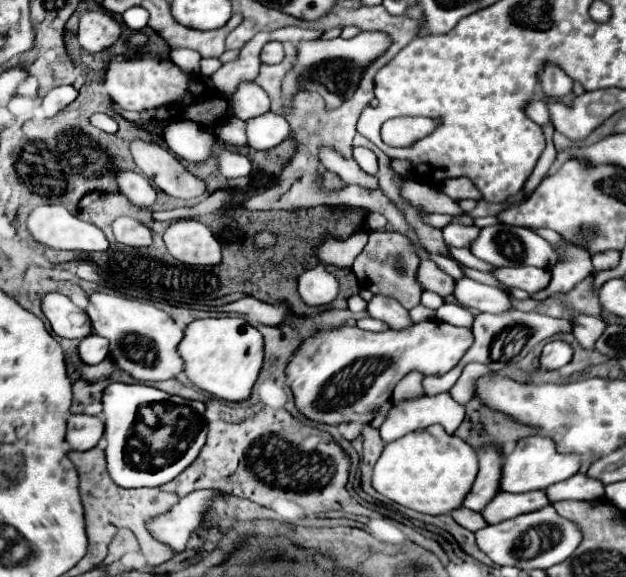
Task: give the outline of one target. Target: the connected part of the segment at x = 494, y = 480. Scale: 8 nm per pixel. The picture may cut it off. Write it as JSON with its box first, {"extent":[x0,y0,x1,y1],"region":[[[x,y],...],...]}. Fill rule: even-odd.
{"extent":[464,447,502,511],"region":[[[486,447],[480,455],[480,471],[478,477],[472,485],[472,491],[464,499],[464,507],[470,511],[482,511],[490,499],[500,491],[500,477],[502,477],[502,467],[500,467],[500,451],[496,447]]]}

